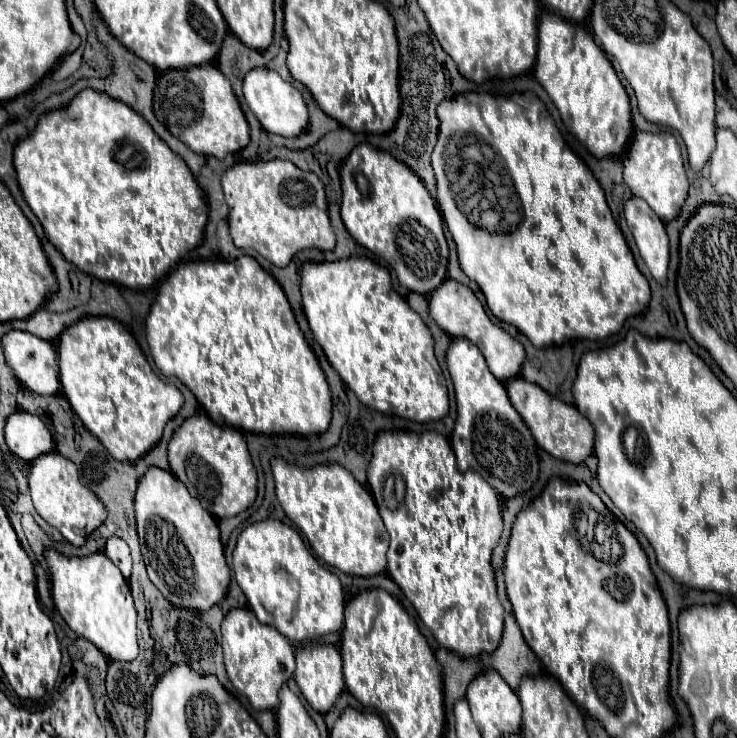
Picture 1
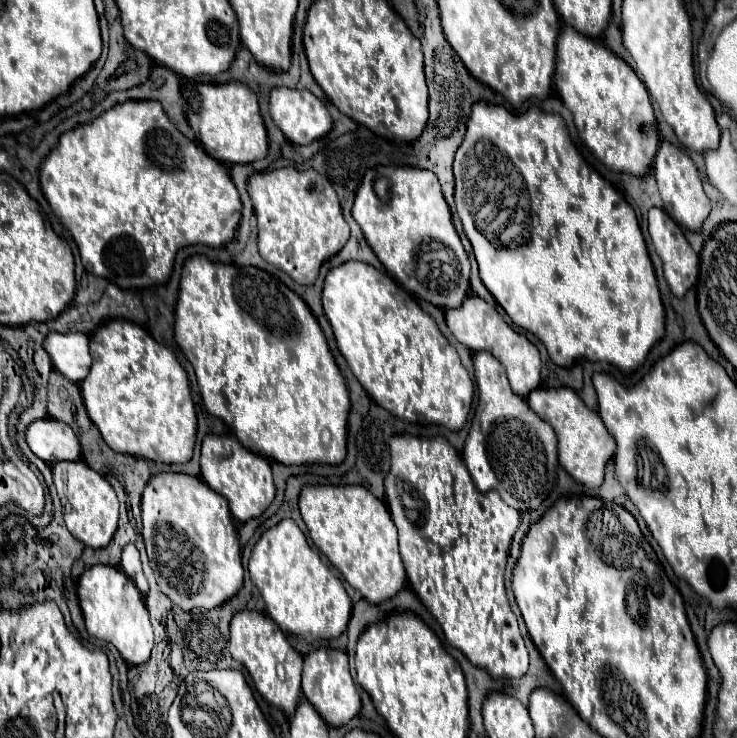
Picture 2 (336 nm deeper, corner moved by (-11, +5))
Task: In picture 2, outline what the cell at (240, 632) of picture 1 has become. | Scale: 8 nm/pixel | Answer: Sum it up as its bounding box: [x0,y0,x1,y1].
[229,611,303,715]

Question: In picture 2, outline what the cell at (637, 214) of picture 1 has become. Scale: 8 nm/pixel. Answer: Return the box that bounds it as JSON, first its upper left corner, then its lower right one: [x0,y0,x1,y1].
[649,207,699,297]

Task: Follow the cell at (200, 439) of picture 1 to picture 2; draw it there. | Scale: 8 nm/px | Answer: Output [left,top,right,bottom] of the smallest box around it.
[201,435,275,523]

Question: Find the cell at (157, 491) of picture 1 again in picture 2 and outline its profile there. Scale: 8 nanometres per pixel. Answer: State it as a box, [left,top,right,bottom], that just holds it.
[141,473,243,611]

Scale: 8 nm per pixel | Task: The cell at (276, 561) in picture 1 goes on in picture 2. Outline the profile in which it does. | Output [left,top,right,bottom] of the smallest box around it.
[249,519,353,643]

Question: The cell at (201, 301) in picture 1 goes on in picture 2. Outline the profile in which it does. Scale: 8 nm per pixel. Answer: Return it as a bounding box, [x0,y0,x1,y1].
[173,255,351,465]

